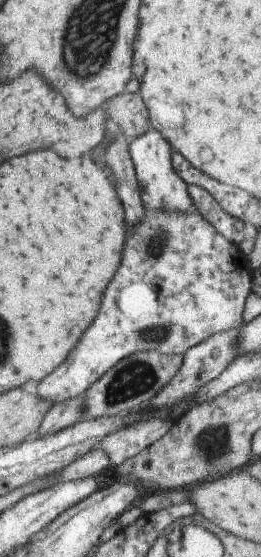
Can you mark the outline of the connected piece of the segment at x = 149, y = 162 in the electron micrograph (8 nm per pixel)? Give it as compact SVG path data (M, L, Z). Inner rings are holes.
M148 129L144 134L136 137L127 146L134 174L139 186L141 201L148 211L162 211L163 213L194 213L193 200L187 191L187 185L174 172L171 165L171 148L160 136L159 132Z

